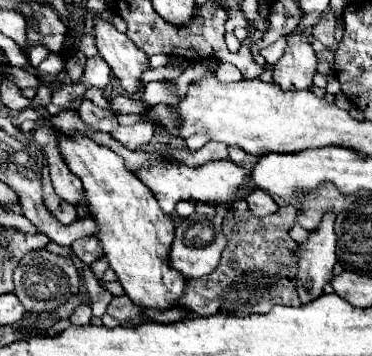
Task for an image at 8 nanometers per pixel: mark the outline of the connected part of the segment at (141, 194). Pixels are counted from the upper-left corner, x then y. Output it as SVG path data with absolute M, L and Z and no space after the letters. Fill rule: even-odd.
M63 132L59 136L59 152L69 170L83 182L89 200L87 212L97 222L95 236L101 240L103 254L127 296L141 308L169 310L185 288L183 274L167 264L167 252L175 236L173 220L161 212L151 190L125 168L123 158L107 146L95 144L81 132Z

